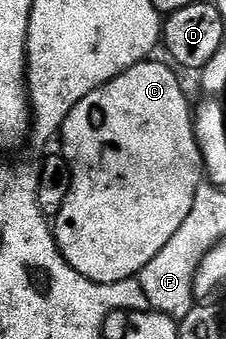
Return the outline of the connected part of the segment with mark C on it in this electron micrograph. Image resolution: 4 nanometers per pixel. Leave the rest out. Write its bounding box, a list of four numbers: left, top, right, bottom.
[54,58,204,284]

